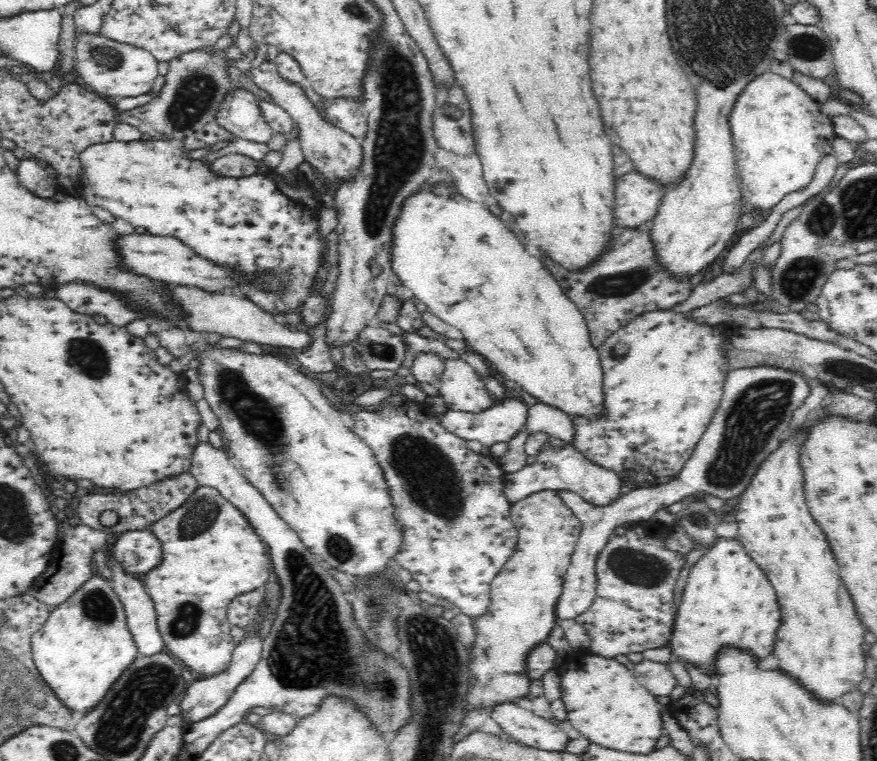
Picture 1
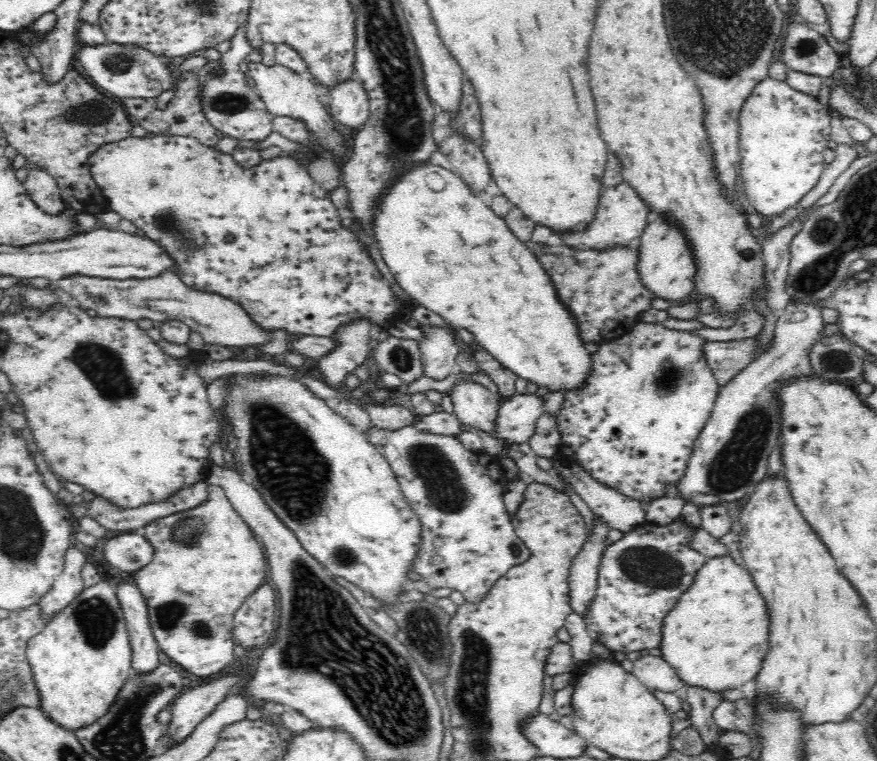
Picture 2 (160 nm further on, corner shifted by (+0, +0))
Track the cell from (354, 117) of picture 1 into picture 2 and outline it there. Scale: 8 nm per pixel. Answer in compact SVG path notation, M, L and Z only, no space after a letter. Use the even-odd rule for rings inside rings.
M346 80L331 90L327 111L338 124L346 128L362 128L369 117L369 104L362 84Z

